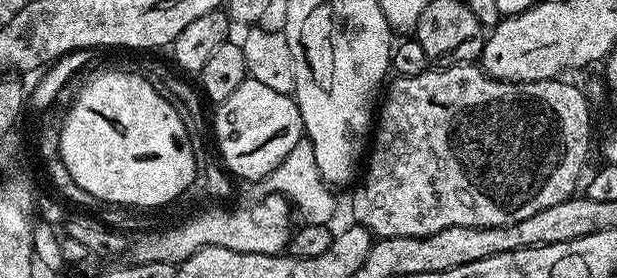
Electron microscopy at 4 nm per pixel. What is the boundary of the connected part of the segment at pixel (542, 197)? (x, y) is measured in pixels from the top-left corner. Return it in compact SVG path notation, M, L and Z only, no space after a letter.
M478 64L431 68L420 72L420 76L395 77L393 81L385 87L384 97L377 107L376 125L372 130L372 145L369 147L368 161L365 163L366 175L363 176L362 183L360 178L357 185L353 187L355 188L354 199L350 202L351 208L354 209L353 221L370 231L371 235L378 238L395 238L409 234L435 234L453 226L475 226L476 228L511 226L520 220L528 220L528 216L536 216L536 212L544 208L552 208L552 204L560 204L571 198L570 190L542 189L553 178L576 177L586 162L586 153L590 150L590 102L582 95L580 87L573 86L570 82L562 82L563 80L501 82L483 72L481 65Z

